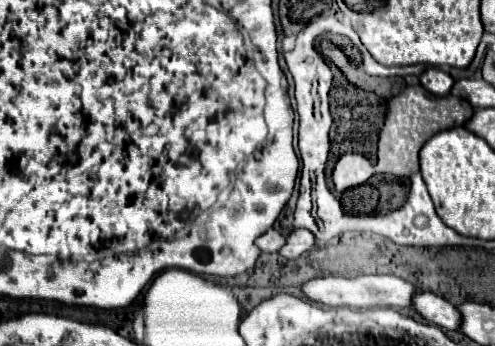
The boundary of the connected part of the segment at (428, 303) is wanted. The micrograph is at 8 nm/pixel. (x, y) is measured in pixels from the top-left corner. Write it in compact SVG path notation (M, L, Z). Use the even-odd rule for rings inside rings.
M420 292L414 300L414 308L422 318L444 330L460 330L462 326L460 310L432 292Z

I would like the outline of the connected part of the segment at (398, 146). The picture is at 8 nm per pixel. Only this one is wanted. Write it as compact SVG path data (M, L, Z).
M412 86L400 92L396 98L388 102L386 122L380 130L378 140L378 162L376 172L392 174L392 176L410 176L420 172L418 152L420 148L438 132L464 126L474 114L474 108L466 100L458 100L456 96L434 96L426 92L422 86Z

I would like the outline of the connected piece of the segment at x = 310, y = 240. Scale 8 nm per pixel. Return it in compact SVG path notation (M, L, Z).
M300 228L300 230L294 230L294 232L288 236L288 240L286 240L286 244L282 246L280 254L282 254L284 258L298 258L298 256L302 256L304 252L308 252L312 246L314 246L314 234L312 234L310 230Z

